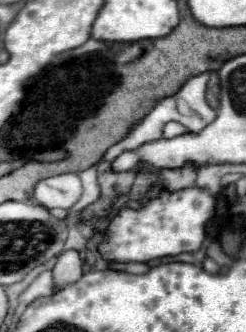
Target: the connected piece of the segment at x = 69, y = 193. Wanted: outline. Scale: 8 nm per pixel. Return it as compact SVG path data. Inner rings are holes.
M61 173L41 179L35 185L35 199L45 207L71 209L81 195L81 181L75 173Z

